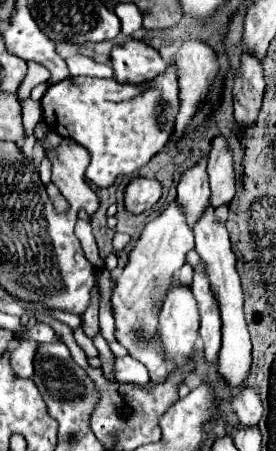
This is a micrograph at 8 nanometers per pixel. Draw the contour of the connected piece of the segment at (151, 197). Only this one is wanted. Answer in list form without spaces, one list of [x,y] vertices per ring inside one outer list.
[[[136,177],[128,183],[124,191],[124,205],[130,213],[148,211],[162,195],[162,185],[156,179]]]

